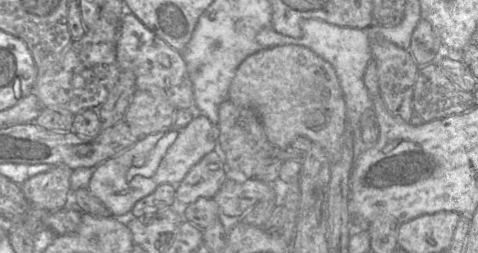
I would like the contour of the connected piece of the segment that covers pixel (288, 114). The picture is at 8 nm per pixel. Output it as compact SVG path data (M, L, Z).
M286 44L249 55L236 70L229 99L256 112L274 147L286 148L297 137L305 136L325 150L331 165L338 160L346 131L343 92L332 65L308 47Z

